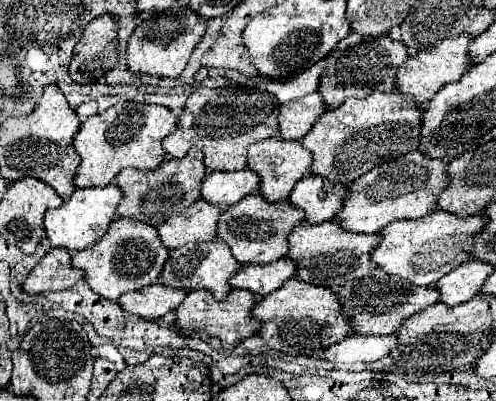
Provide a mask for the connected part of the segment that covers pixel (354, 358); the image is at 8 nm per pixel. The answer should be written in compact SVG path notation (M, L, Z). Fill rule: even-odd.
M350 335L344 341L326 349L324 359L334 361L334 363L344 363L344 365L366 363L364 359L378 361L386 357L390 349L394 349L394 345L398 345L396 335L372 335L372 337L352 337Z

